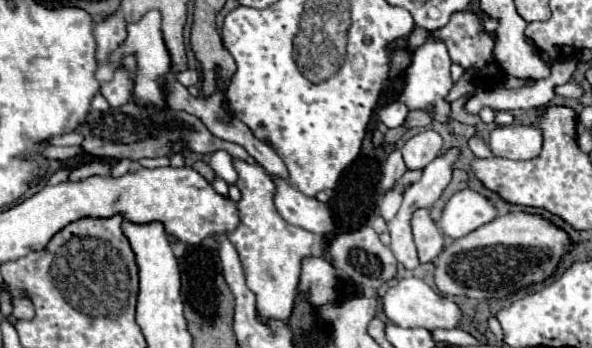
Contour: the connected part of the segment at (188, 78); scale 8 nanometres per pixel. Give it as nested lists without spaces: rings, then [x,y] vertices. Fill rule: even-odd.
[[[187,68],[185,72],[179,72],[179,74],[177,74],[177,80],[179,80],[183,86],[193,86],[193,84],[197,84],[197,82],[201,80],[201,76],[199,76],[199,72],[197,72],[195,68]]]

